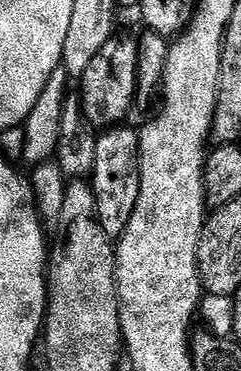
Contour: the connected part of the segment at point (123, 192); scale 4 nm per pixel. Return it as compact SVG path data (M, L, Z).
M115 126L98 135L97 159L91 175L91 185L97 198L99 223L113 240L122 235L140 194L140 144L139 132Z

